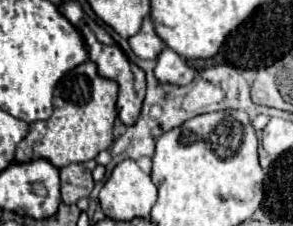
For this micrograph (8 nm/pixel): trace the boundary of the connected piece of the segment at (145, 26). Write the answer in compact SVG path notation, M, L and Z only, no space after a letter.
M148 16L144 18L140 32L138 32L136 36L132 36L132 38L128 40L128 44L130 44L132 52L134 52L138 58L152 58L152 60L158 56L158 52L160 52L162 46L164 46L164 42L156 36L154 26L152 26L152 20L150 20Z

